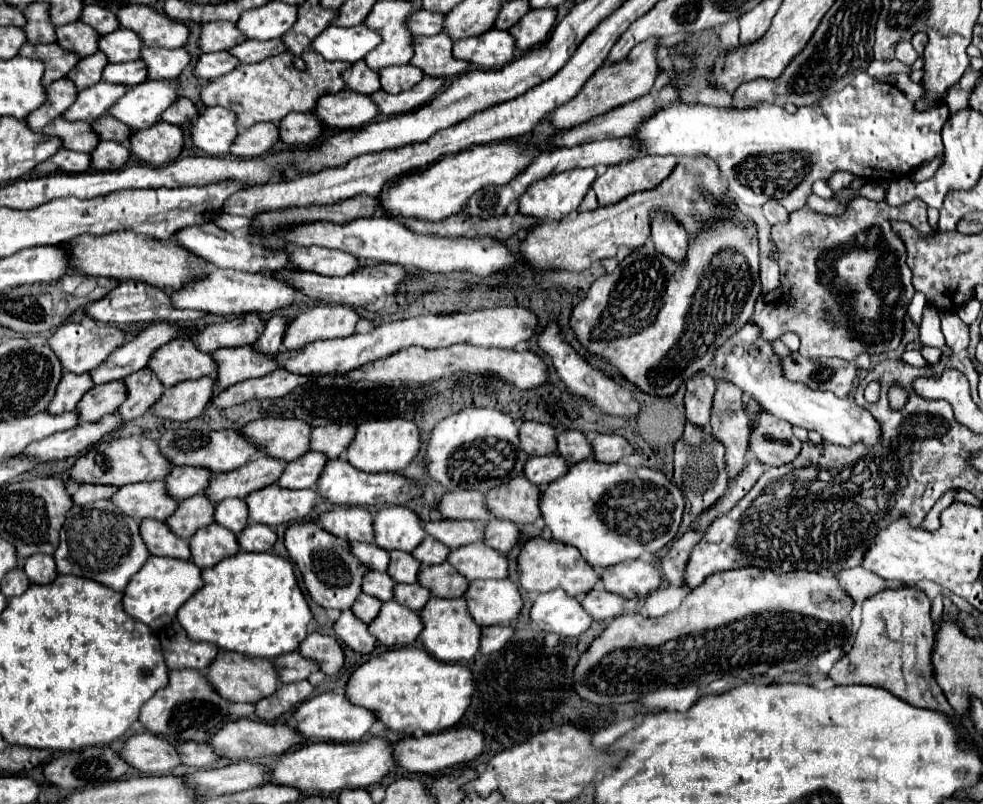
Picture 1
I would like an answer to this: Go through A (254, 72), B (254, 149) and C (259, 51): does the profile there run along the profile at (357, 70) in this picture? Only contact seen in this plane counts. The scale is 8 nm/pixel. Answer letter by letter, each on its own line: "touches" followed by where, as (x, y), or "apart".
A: touches (342, 77)
B: apart
C: apart

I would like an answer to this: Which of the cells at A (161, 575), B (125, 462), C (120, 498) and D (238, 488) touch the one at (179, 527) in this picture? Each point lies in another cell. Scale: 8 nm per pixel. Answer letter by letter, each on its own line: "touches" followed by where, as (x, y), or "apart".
A: apart
B: apart
C: touches (174, 511)
D: touches (209, 498)

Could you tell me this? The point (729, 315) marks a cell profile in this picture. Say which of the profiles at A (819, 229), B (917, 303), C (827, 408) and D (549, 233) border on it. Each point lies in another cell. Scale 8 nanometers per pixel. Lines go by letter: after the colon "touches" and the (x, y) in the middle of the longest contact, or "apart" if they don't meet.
A: touches (754, 306)
B: apart
C: touches (726, 340)
D: touches (709, 225)

